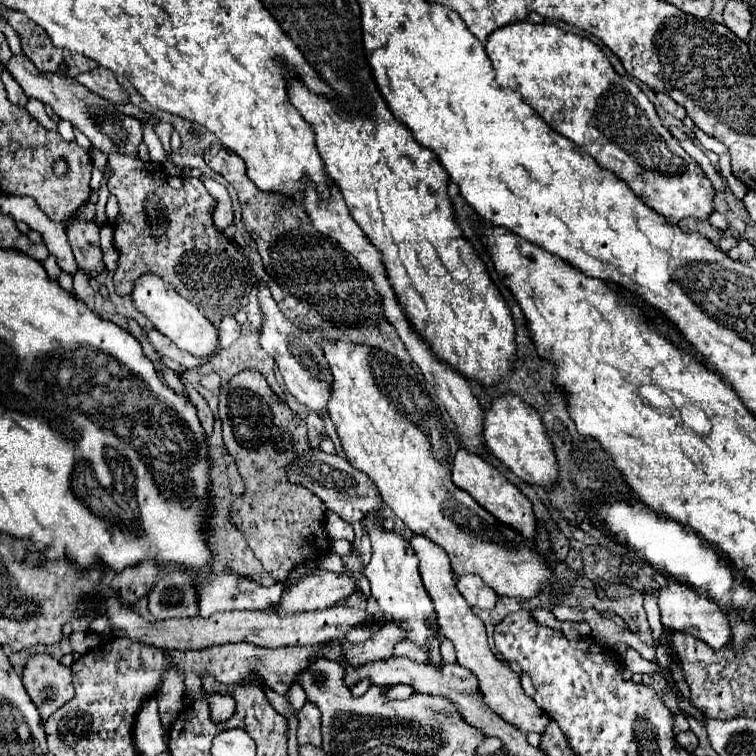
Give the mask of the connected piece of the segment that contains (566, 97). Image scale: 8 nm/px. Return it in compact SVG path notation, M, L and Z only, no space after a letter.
M519 21L491 33L491 37L487 37L485 51L493 63L493 69L497 71L499 85L521 93L523 101L539 117L543 117L543 121L551 129L585 149L599 165L603 165L603 169L613 171L635 191L635 195L639 195L659 215L677 223L685 217L707 219L715 211L715 189L705 177L701 165L691 159L683 151L679 141L669 133L669 129L661 125L655 105L637 87L637 83L617 75L605 53L587 37L567 33L557 25L535 25L531 21Z

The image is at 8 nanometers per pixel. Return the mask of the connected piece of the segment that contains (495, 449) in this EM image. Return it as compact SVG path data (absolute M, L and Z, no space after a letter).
M501 395L491 401L491 407L485 411L483 441L491 455L495 455L519 479L539 487L555 485L557 459L553 453L553 445L545 433L541 417L519 395Z

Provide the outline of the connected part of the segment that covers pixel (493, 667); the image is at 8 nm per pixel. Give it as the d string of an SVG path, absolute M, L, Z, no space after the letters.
M413 535L409 545L413 547L417 559L419 559L419 573L423 579L423 585L435 605L435 613L437 613L437 625L439 625L439 633L447 639L453 641L455 651L457 651L457 663L467 667L469 671L473 671L479 679L479 687L485 695L485 703L499 715L503 717L503 721L515 725L517 729L529 733L541 733L545 731L545 727L549 725L549 717L543 713L543 709L539 709L535 705L533 699L529 699L521 687L521 679L515 671L509 669L509 665L505 665L503 661L499 661L493 651L487 645L487 635L485 635L485 625L483 621L471 611L471 607L467 605L467 601L461 597L461 593L455 587L453 575L451 575L451 565L449 565L449 557L447 553L443 553L443 549L439 545L435 545L433 541L429 541L427 537L421 535Z

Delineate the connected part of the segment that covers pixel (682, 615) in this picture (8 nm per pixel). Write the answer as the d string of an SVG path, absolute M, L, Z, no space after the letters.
M667 577L667 585L659 587L657 603L661 609L661 623L673 631L685 631L701 641L705 641L713 649L721 649L731 641L731 627L727 615L707 597L695 593L691 585L683 585L675 581L675 577Z

